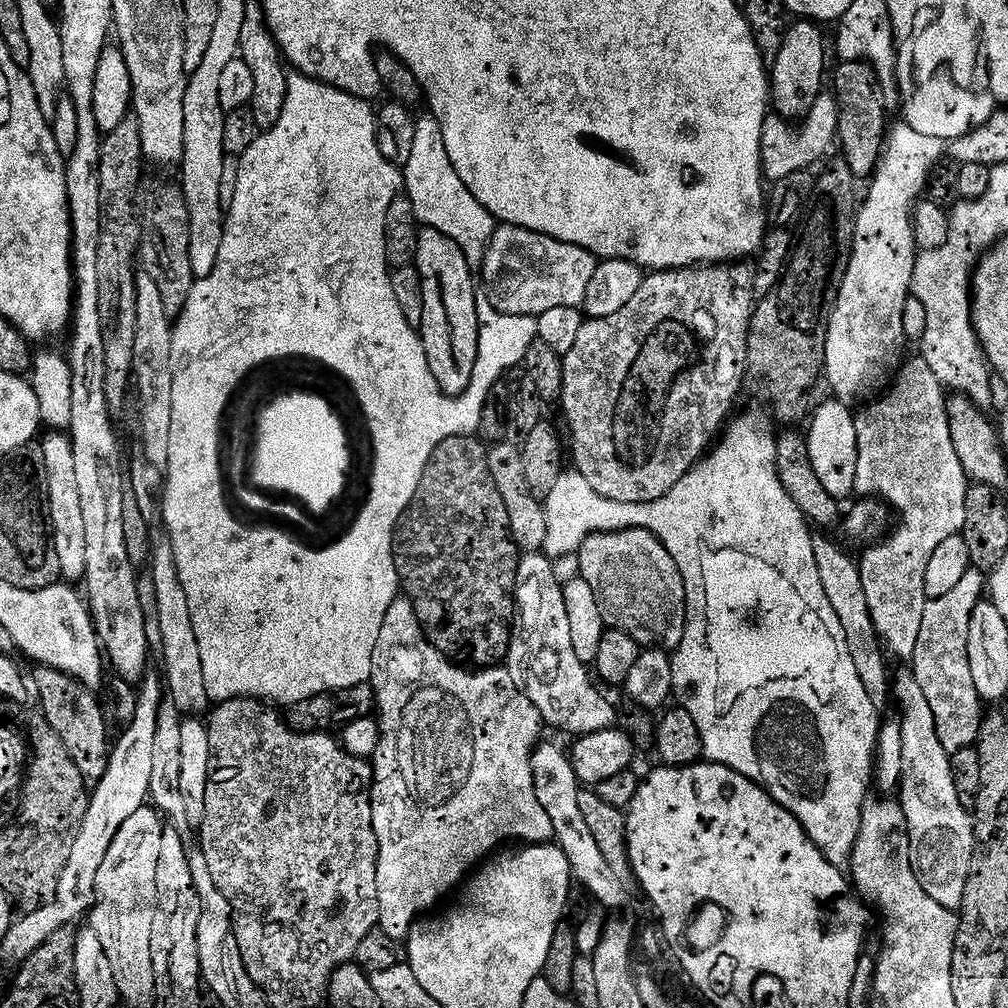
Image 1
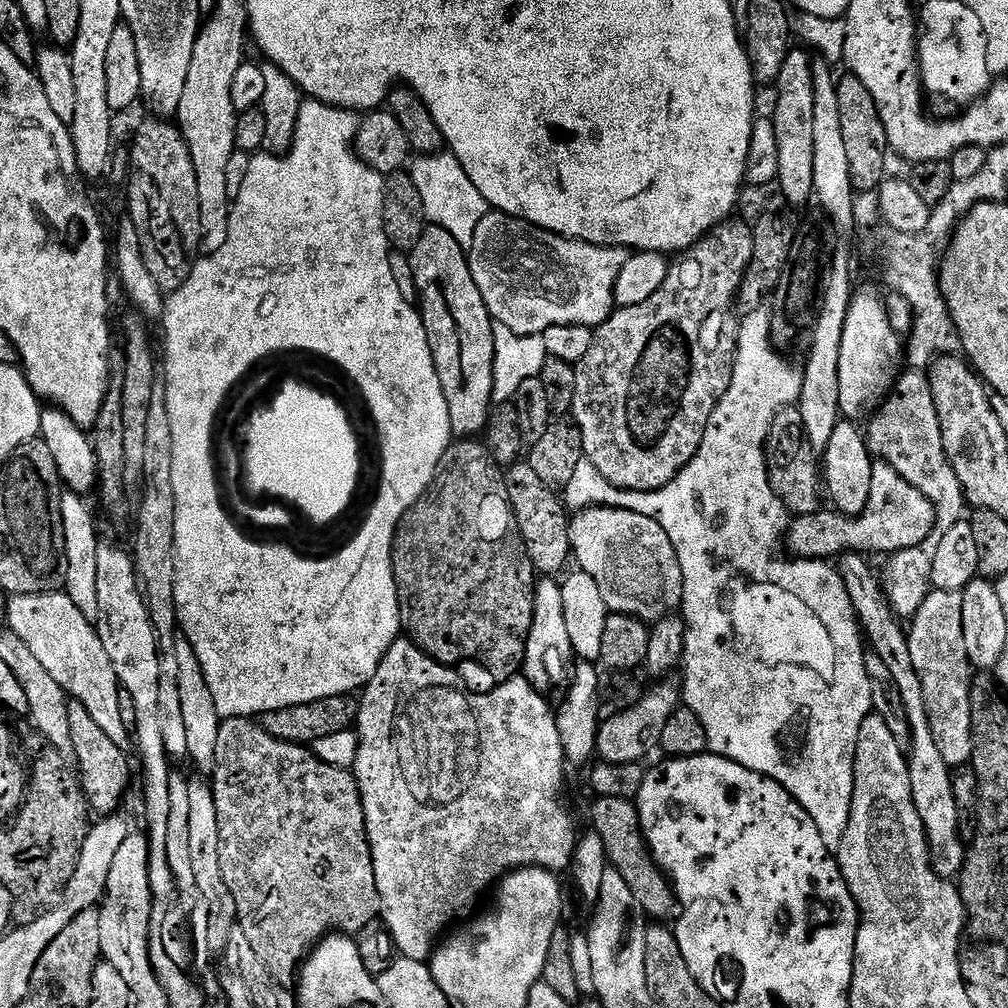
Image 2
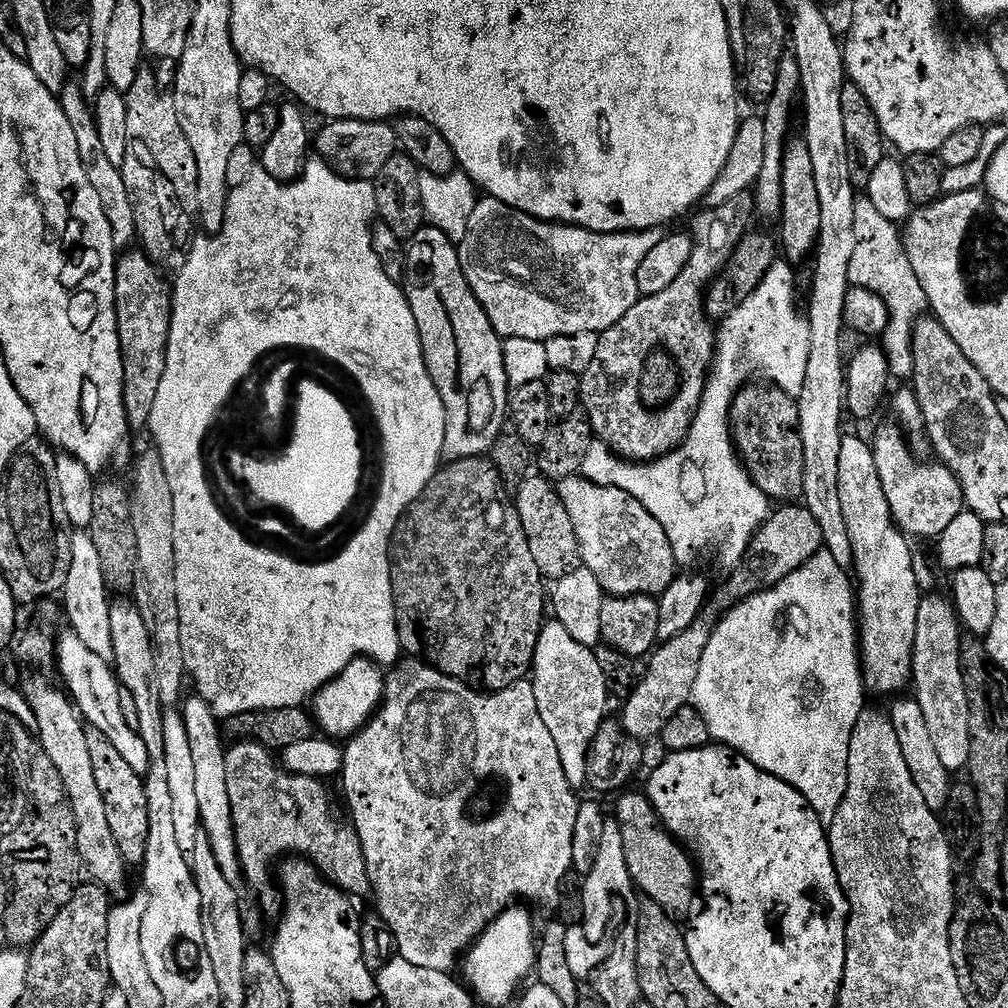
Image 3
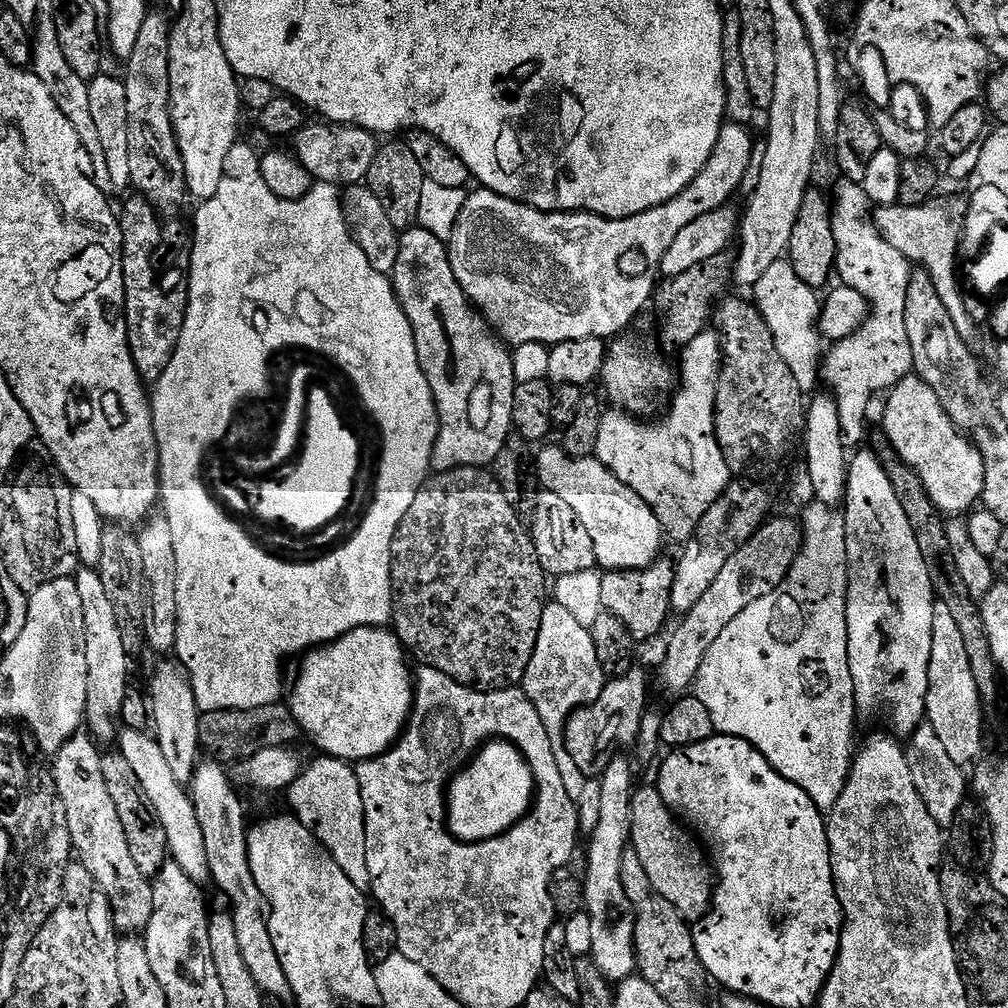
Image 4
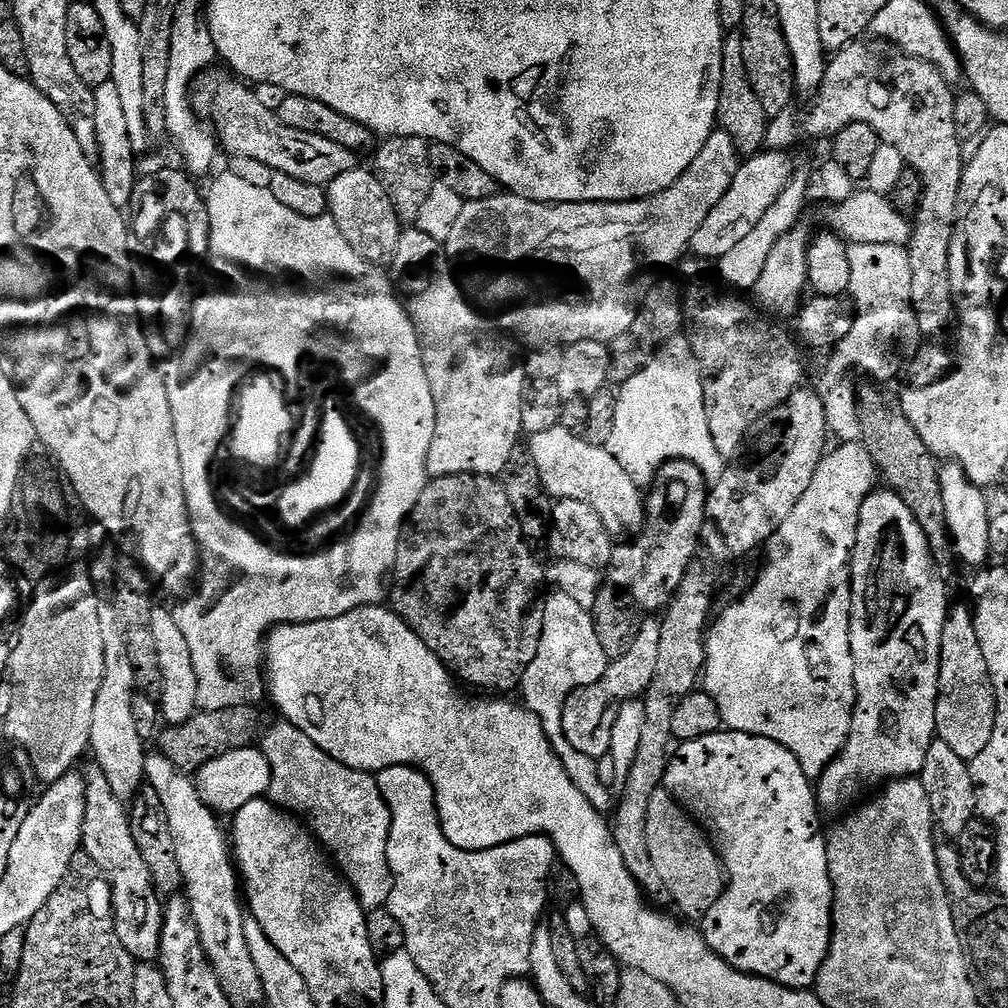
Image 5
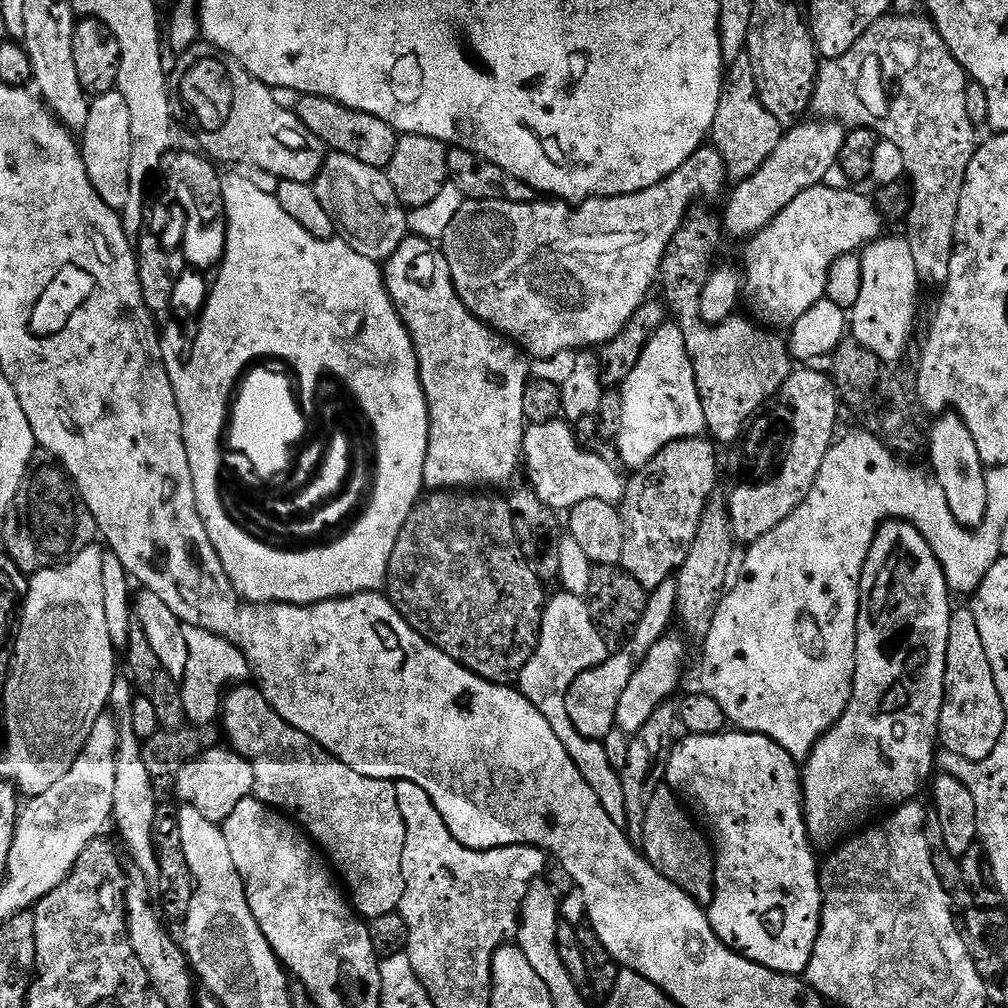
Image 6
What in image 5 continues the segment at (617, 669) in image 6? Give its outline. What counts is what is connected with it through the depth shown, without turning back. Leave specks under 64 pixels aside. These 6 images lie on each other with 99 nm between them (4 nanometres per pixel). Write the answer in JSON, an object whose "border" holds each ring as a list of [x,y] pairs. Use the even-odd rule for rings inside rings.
{"border":[[[648,618],[640,624],[640,632],[634,638],[634,646],[622,658],[609,663],[606,674],[594,682],[594,686],[577,688],[566,698],[564,709],[562,710],[562,730],[566,734],[566,742],[578,750],[578,754],[584,754],[586,758],[600,762],[607,757],[610,750],[610,734],[614,722],[618,718],[618,712],[627,700],[640,700],[644,693],[647,692],[650,682],[654,678],[654,669],[658,666],[658,642],[660,641],[660,626],[655,619]]]}

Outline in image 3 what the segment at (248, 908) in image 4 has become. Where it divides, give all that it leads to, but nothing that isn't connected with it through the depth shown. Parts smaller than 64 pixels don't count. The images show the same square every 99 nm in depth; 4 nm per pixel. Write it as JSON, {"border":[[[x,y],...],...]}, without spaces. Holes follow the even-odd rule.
{"border":[[[192,694],[187,700],[188,697],[183,701],[182,715],[186,722],[186,734],[190,737],[190,751],[194,758],[200,825],[202,831],[210,838],[210,846],[214,850],[214,858],[218,858],[222,874],[226,874],[231,884],[239,885],[242,873],[234,834],[234,814],[230,810],[230,789],[226,787],[226,743],[224,744],[225,737],[222,735],[222,724],[214,714],[214,710],[201,696]]]}

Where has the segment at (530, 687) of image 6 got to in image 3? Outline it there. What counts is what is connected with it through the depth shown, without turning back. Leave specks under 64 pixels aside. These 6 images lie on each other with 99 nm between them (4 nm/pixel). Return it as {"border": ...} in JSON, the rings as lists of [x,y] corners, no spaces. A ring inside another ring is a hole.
{"border":[[[554,618],[549,619],[540,631],[530,679],[534,698],[538,698],[538,714],[542,714],[542,722],[546,722],[550,729],[554,746],[558,746],[558,758],[562,758],[566,782],[570,782],[572,788],[583,789],[588,782],[588,751],[602,723],[602,715],[596,708],[604,708],[610,701],[606,678],[602,666],[598,666],[596,653],[577,642],[566,626]]]}

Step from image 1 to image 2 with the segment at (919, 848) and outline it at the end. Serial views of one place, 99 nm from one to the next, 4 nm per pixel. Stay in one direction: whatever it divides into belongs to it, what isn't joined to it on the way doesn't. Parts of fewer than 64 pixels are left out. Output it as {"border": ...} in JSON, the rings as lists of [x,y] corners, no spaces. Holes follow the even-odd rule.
{"border":[[[845,552],[839,557],[838,571],[846,586],[846,594],[850,594],[852,609],[856,611],[857,621],[871,651],[876,652],[882,662],[886,662],[890,678],[894,678],[894,686],[898,686],[902,706],[906,706],[906,718],[912,731],[912,742],[906,748],[910,790],[914,794],[914,806],[918,806],[918,818],[922,818],[922,826],[926,830],[932,869],[941,878],[956,878],[964,864],[966,844],[961,840],[958,830],[960,811],[954,802],[952,773],[948,764],[942,762],[942,754],[934,743],[934,734],[930,734],[926,698],[922,695],[922,681],[918,679],[918,670],[910,659],[908,633],[903,627],[900,629],[901,621],[888,605],[888,597],[884,595],[884,585],[877,569],[875,572],[864,560],[867,559],[859,552]]]}

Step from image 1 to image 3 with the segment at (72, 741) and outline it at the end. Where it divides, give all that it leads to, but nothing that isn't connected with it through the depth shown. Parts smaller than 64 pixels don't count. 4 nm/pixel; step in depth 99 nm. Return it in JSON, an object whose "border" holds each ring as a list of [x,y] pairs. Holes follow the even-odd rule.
{"border":[[[88,726],[85,734],[87,748],[90,749],[91,765],[94,766],[95,781],[98,782],[99,793],[105,799],[106,815],[114,841],[128,866],[143,865],[146,838],[150,838],[150,818],[144,789],[145,777],[139,776],[123,760],[122,754],[118,754],[118,749],[112,745],[110,738],[106,738],[106,734],[102,734],[102,730]]]}

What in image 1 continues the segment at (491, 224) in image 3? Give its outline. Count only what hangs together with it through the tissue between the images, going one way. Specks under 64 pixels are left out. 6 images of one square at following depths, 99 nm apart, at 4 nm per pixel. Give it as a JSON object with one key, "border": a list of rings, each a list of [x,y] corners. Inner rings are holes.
{"border":[[[500,224],[484,255],[482,288],[502,314],[538,318],[546,310],[558,310],[558,306],[580,308],[586,290],[590,290],[590,278],[594,278],[597,263],[597,257],[582,246],[558,242],[522,226]]]}

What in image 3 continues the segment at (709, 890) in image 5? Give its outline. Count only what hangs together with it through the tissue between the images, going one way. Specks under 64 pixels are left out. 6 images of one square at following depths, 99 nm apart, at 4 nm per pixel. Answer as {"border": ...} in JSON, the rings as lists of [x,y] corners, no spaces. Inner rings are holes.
{"border":[[[625,791],[619,797],[621,800],[617,802],[614,812],[614,818],[622,830],[626,870],[630,870],[632,883],[647,899],[662,906],[662,910],[666,910],[672,917],[687,917],[693,911],[692,903],[698,900],[697,865],[683,843],[669,834],[647,795],[643,791],[632,791]]]}

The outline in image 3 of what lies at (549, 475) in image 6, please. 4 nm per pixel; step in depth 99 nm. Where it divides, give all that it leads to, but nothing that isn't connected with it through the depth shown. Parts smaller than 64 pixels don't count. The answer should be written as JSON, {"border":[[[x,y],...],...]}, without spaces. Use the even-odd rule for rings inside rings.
{"border":[[[577,474],[559,481],[558,491],[574,522],[583,567],[598,578],[608,596],[654,596],[666,591],[678,575],[678,558],[666,538],[666,530],[626,490],[598,486]]]}

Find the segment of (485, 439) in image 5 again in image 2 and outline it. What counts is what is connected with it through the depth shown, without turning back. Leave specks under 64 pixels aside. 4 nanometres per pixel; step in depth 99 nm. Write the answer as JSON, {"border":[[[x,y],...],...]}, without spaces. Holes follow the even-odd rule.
{"border":[[[428,224],[423,234],[420,235],[420,241],[412,248],[410,263],[416,283],[420,315],[424,317],[426,338],[430,342],[432,365],[436,368],[438,382],[442,386],[442,394],[446,398],[446,406],[450,410],[453,433],[460,438],[475,437],[485,431],[490,409],[493,407],[494,369],[497,367],[498,361],[494,350],[492,315],[486,310],[486,302],[482,302],[482,290],[478,290],[478,286],[474,286],[474,274],[470,274],[465,248],[458,242],[454,242],[454,237],[446,234],[446,230]]]}

